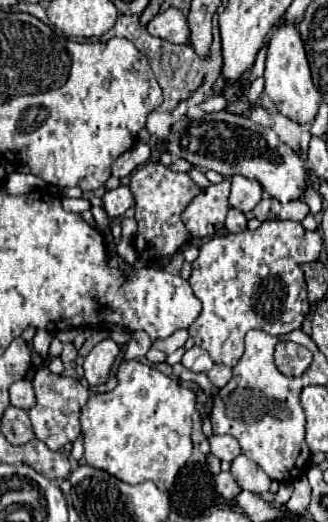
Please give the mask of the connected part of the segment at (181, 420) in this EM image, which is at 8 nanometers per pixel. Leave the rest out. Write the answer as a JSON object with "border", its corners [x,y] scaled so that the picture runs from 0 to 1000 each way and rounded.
{"border":[[[415,690],[366,693],[354,720],[360,739],[341,751],[274,759],[250,782],[256,881],[268,893],[335,904],[384,927],[457,920],[494,943],[512,943],[543,900],[585,870],[579,824],[585,793],[598,789],[598,755]]]}

